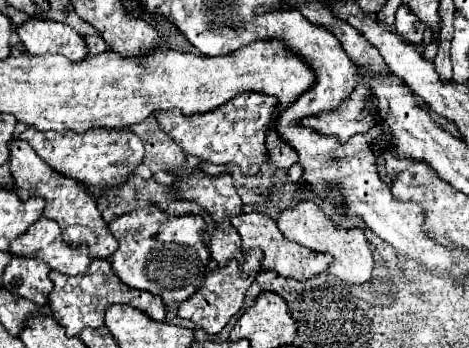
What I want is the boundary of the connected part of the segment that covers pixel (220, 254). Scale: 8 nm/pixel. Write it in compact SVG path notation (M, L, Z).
M232 224L224 226L224 228L216 228L210 236L210 252L212 258L218 262L218 266L226 266L232 258L238 260L238 264L244 262L244 254L242 254L242 240L240 234L236 232L236 228Z

